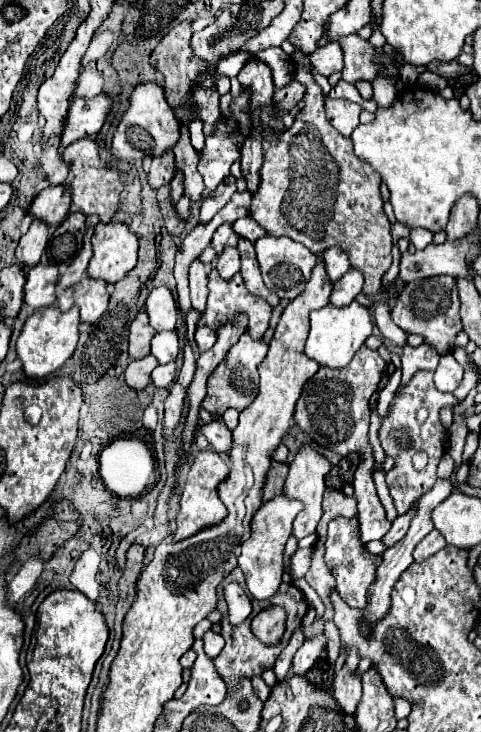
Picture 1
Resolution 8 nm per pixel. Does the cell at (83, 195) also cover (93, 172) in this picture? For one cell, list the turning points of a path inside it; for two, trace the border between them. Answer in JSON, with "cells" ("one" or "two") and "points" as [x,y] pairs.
{"cells":"one","points":[[88,184]]}

